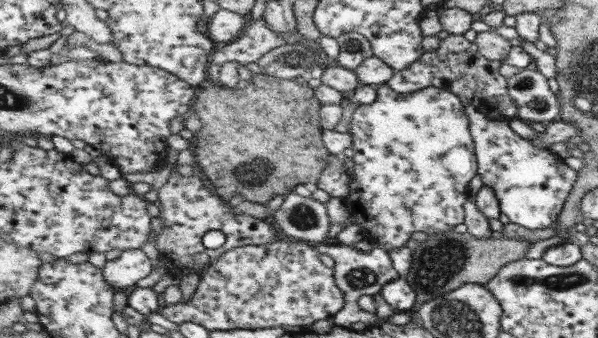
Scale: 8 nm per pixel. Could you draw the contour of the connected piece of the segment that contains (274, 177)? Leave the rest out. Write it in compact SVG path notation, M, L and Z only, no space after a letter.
M253 74L249 80L249 84L243 89L224 89L224 87L220 85L214 85L210 89L202 89L195 99L194 107L198 111L198 116L200 116L203 125L201 130L196 133L197 139L192 148L196 153L195 161L203 173L210 179L217 193L220 193L220 196L224 198L225 201L234 201L232 197L237 193L243 195L248 201L266 205L266 203L272 201L276 195L287 195L291 191L294 191L294 186L300 185L300 183L308 187L317 186L322 173L324 173L324 169L328 167L328 159L332 157L332 154L330 154L330 151L327 149L323 138L324 130L321 125L322 106L316 97L315 89L312 89L312 87L308 85L308 77L280 79L270 74Z

